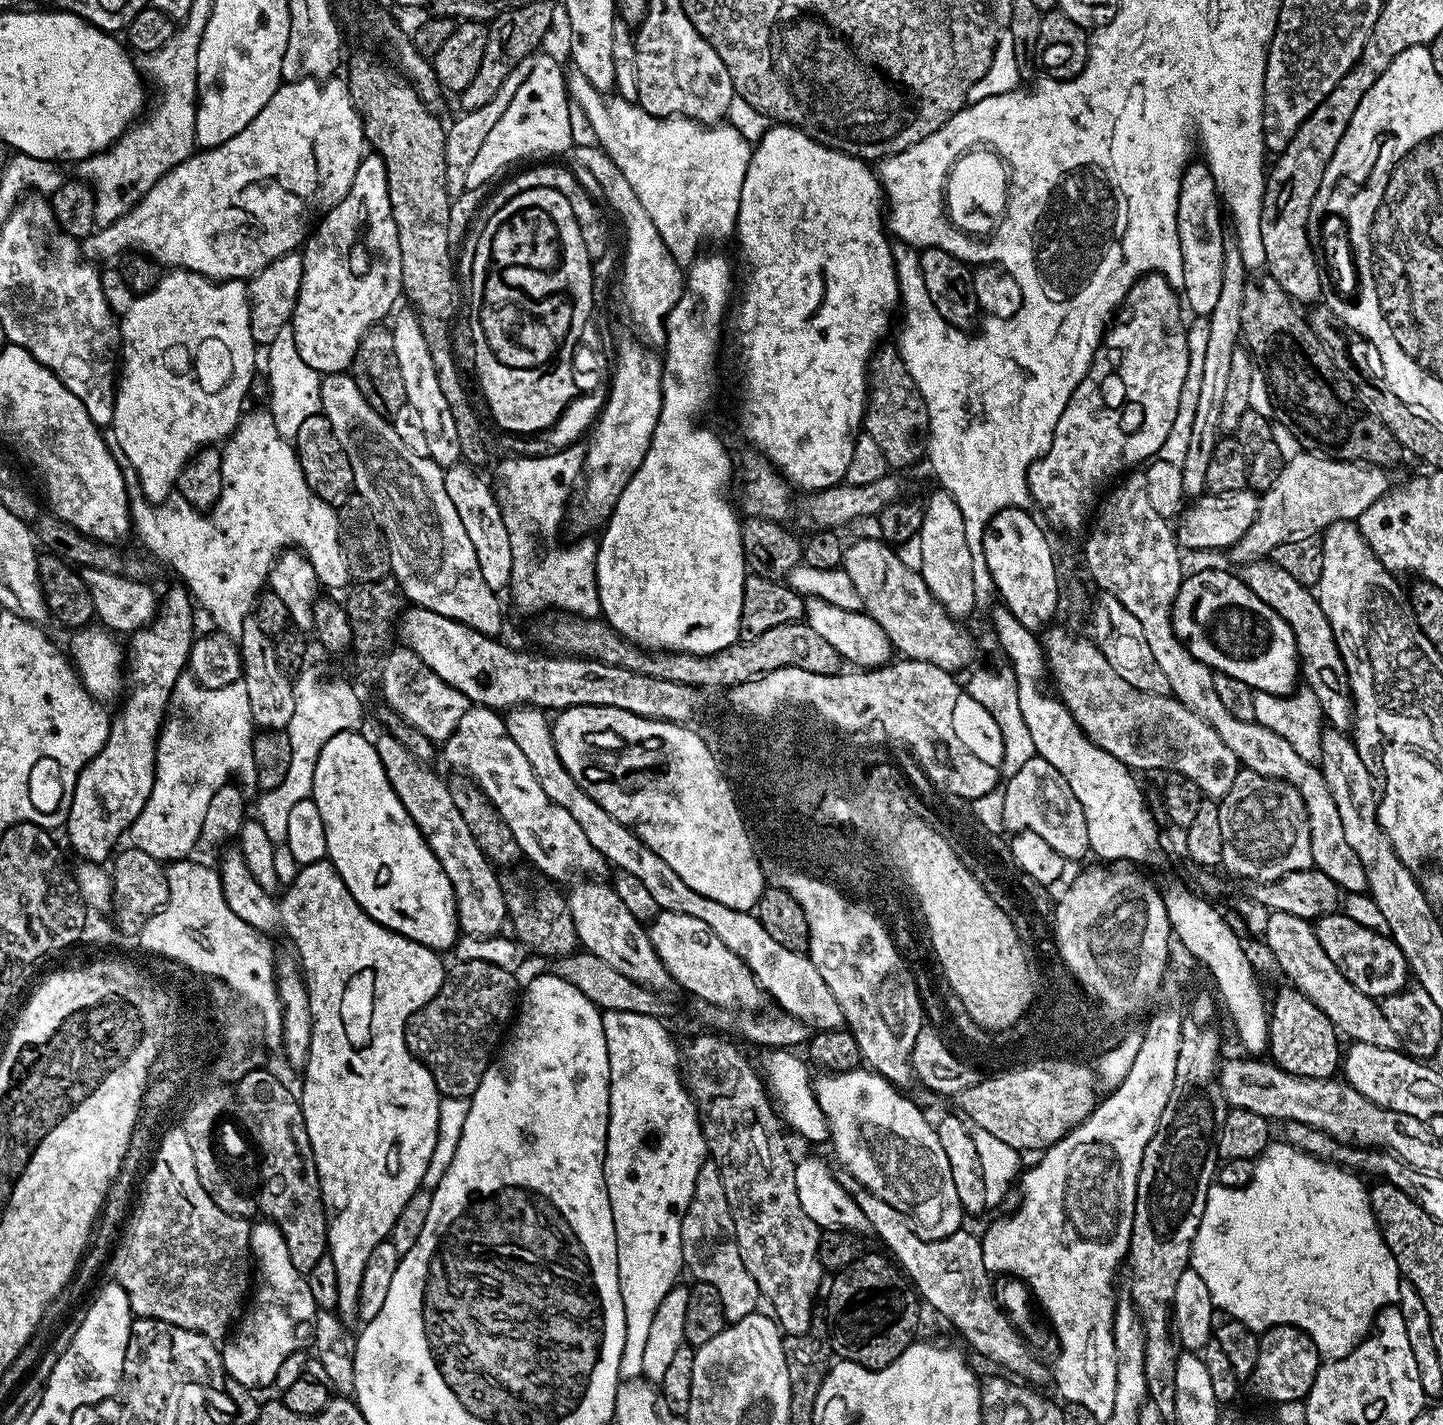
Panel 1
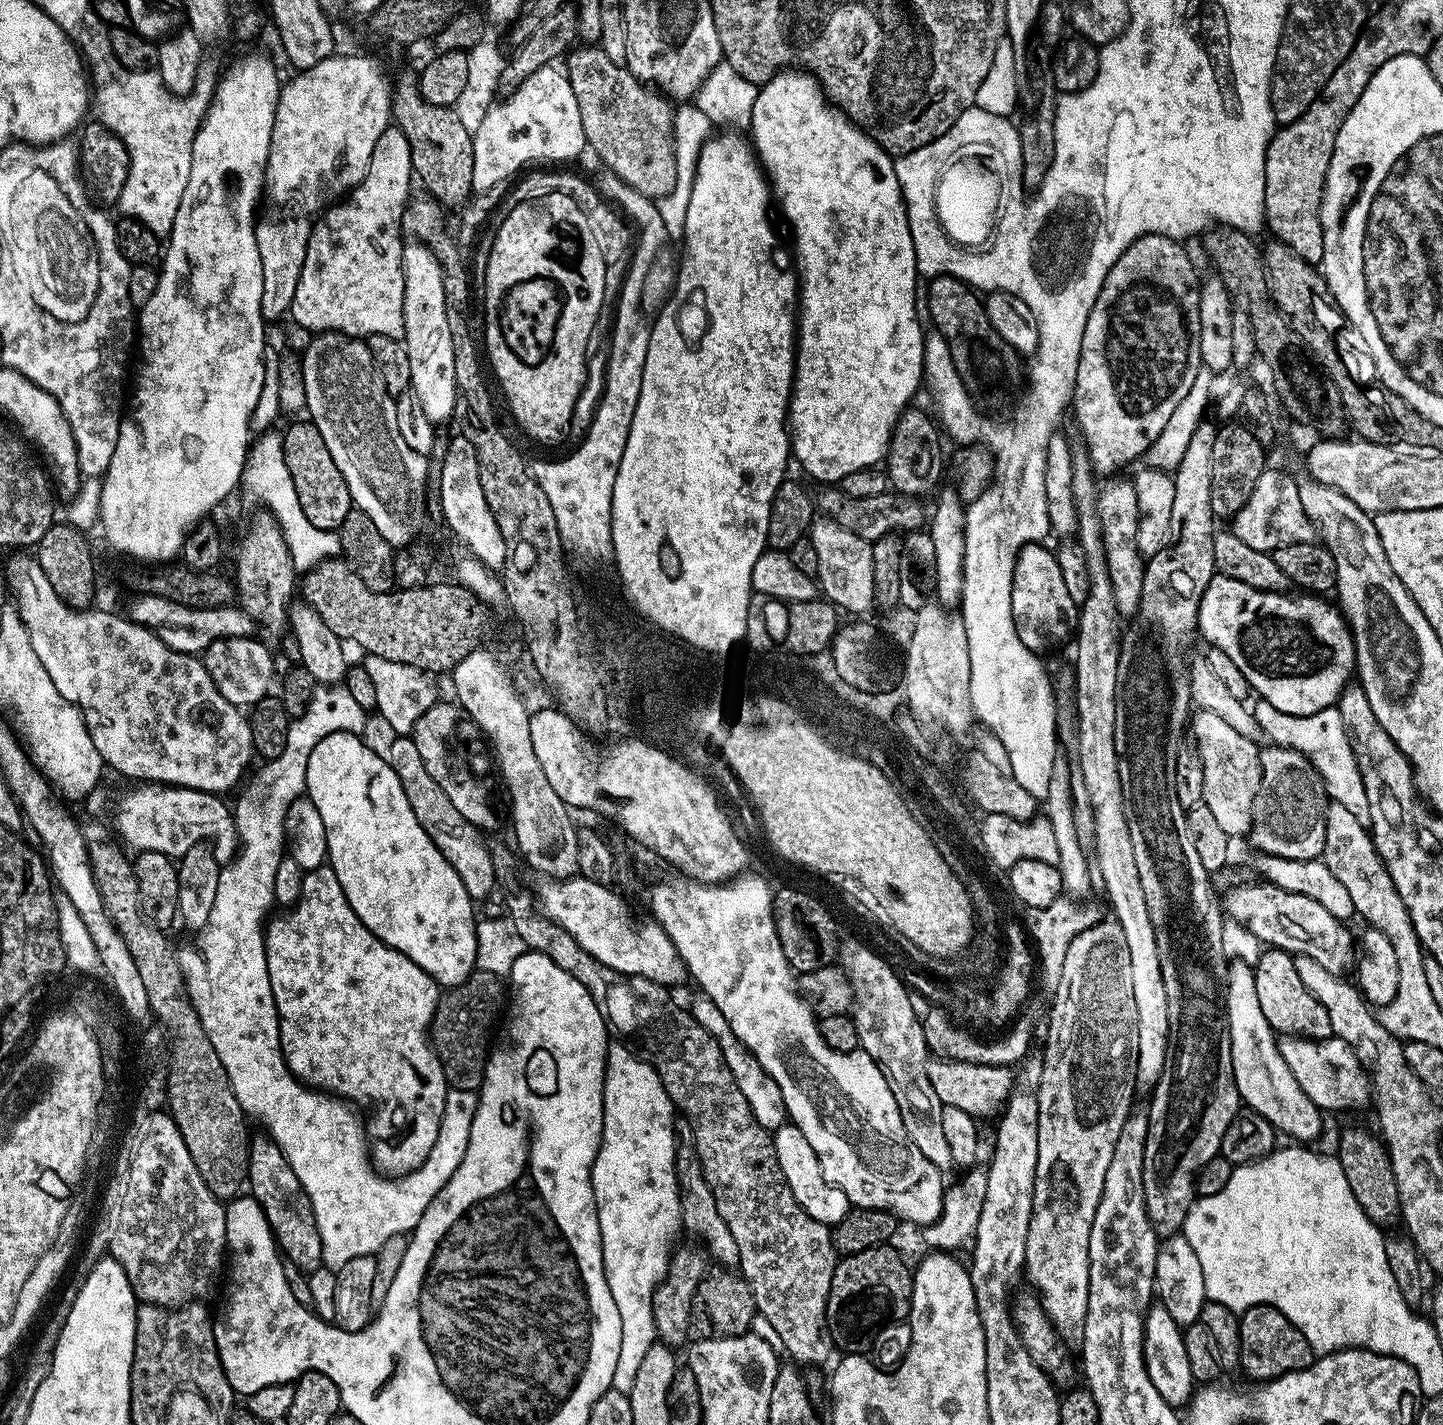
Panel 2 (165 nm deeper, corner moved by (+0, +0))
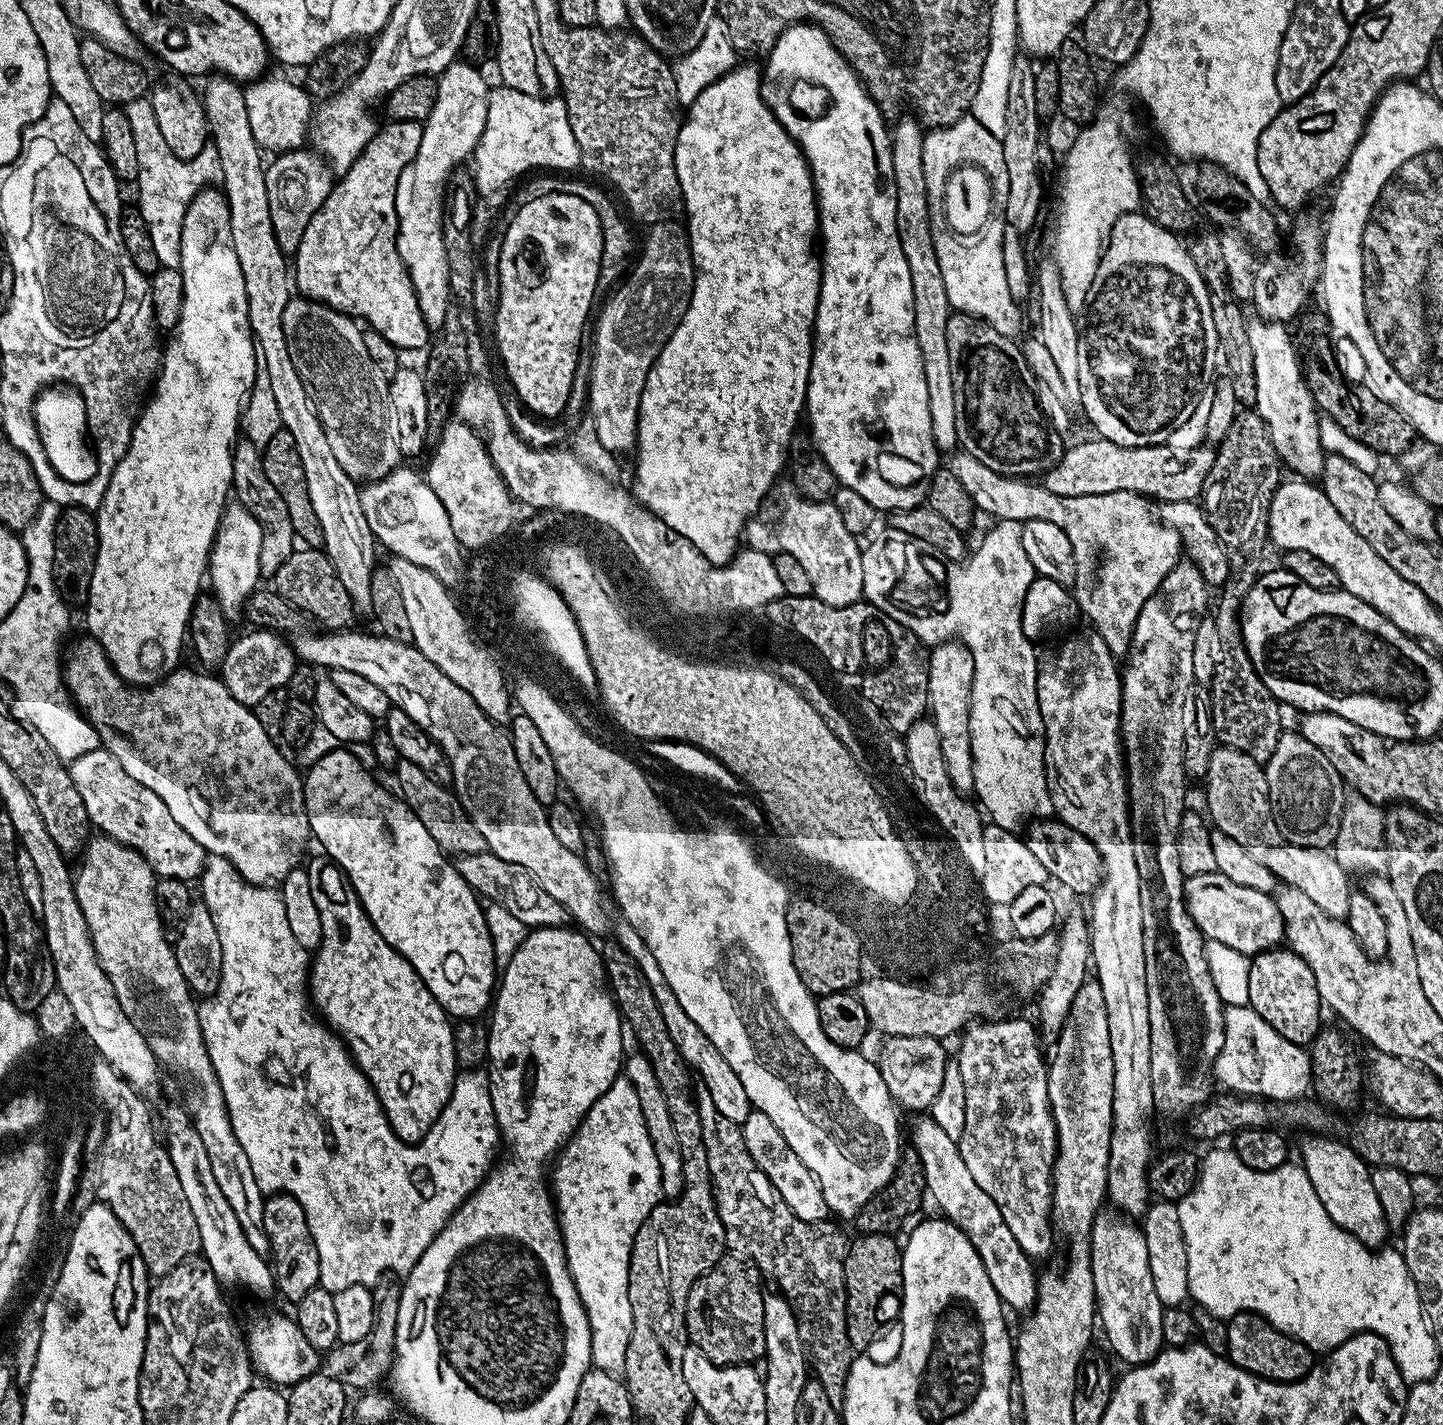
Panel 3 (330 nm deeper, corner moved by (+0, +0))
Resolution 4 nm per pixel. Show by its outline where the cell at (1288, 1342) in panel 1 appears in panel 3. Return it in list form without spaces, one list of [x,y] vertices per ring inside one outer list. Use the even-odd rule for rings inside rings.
[[[1240,1312],[1227,1321],[1228,1355],[1227,1359],[1261,1380],[1291,1382],[1301,1380],[1314,1367],[1314,1353],[1301,1340],[1278,1331],[1269,1320],[1263,1320],[1255,1312]]]

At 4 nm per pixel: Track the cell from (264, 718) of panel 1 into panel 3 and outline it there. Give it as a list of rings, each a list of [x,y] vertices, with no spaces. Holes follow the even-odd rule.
[[[243,438],[237,439],[232,449],[232,488],[235,499],[256,519],[258,526],[262,526],[261,577],[275,577],[278,566],[282,566],[282,562],[290,558],[298,541],[290,526],[290,514],[286,514],[286,502],[282,502],[282,494],[278,494],[270,478],[266,478],[261,449]]]

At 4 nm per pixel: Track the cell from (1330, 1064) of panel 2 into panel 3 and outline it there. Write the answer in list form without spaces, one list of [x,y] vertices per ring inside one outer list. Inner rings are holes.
[[[1227,1005],[1224,1009],[1224,1038],[1222,1050],[1213,1064],[1213,1077],[1237,1095],[1247,1095],[1274,1101],[1292,1101],[1303,1099],[1312,1085],[1311,1053],[1300,1044],[1292,1043],[1289,1039],[1278,1034],[1251,1005]]]

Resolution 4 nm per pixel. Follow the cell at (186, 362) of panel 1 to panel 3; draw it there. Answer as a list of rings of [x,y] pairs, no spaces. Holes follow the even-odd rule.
[[[205,190],[196,195],[195,198],[190,202],[190,206],[186,210],[186,218],[184,219],[184,225],[182,226],[182,242],[180,243],[180,266],[179,270],[182,274],[182,290],[184,291],[184,297],[182,298],[182,314],[180,315],[180,320],[176,323],[175,328],[171,329],[170,335],[172,336],[162,348],[162,355],[160,358],[160,370],[154,381],[154,387],[151,389],[150,395],[147,397],[146,403],[143,405],[142,411],[138,419],[136,419],[136,425],[132,431],[132,441],[130,446],[126,450],[126,454],[118,462],[118,466],[114,470],[114,474],[110,478],[110,486],[106,486],[106,494],[102,498],[100,507],[95,509],[94,515],[96,517],[96,529],[98,530],[98,554],[96,555],[96,561],[94,562],[94,574],[90,578],[90,594],[88,595],[88,603],[83,609],[84,620],[88,623],[87,635],[91,639],[97,640],[102,646],[102,650],[108,655],[108,660],[114,666],[114,670],[117,672],[121,678],[124,679],[124,683],[129,686],[151,686],[154,684],[159,684],[169,672],[176,671],[178,665],[181,663],[180,660],[180,647],[185,647],[186,644],[186,633],[188,630],[188,619],[192,613],[192,607],[196,601],[197,596],[201,595],[202,588],[200,588],[200,583],[205,583],[206,573],[208,570],[208,555],[212,552],[212,543],[216,537],[216,531],[220,525],[220,515],[224,513],[224,509],[230,500],[230,489],[232,488],[232,449],[238,439],[238,429],[242,424],[242,405],[245,403],[246,397],[251,393],[252,389],[256,386],[256,378],[258,375],[258,349],[256,347],[256,341],[252,339],[252,327],[248,321],[248,303],[246,302],[246,281],[242,278],[242,266],[238,266],[238,254],[234,254],[234,238],[230,232],[230,210],[228,209],[228,201],[224,199],[223,191],[216,190]]]

